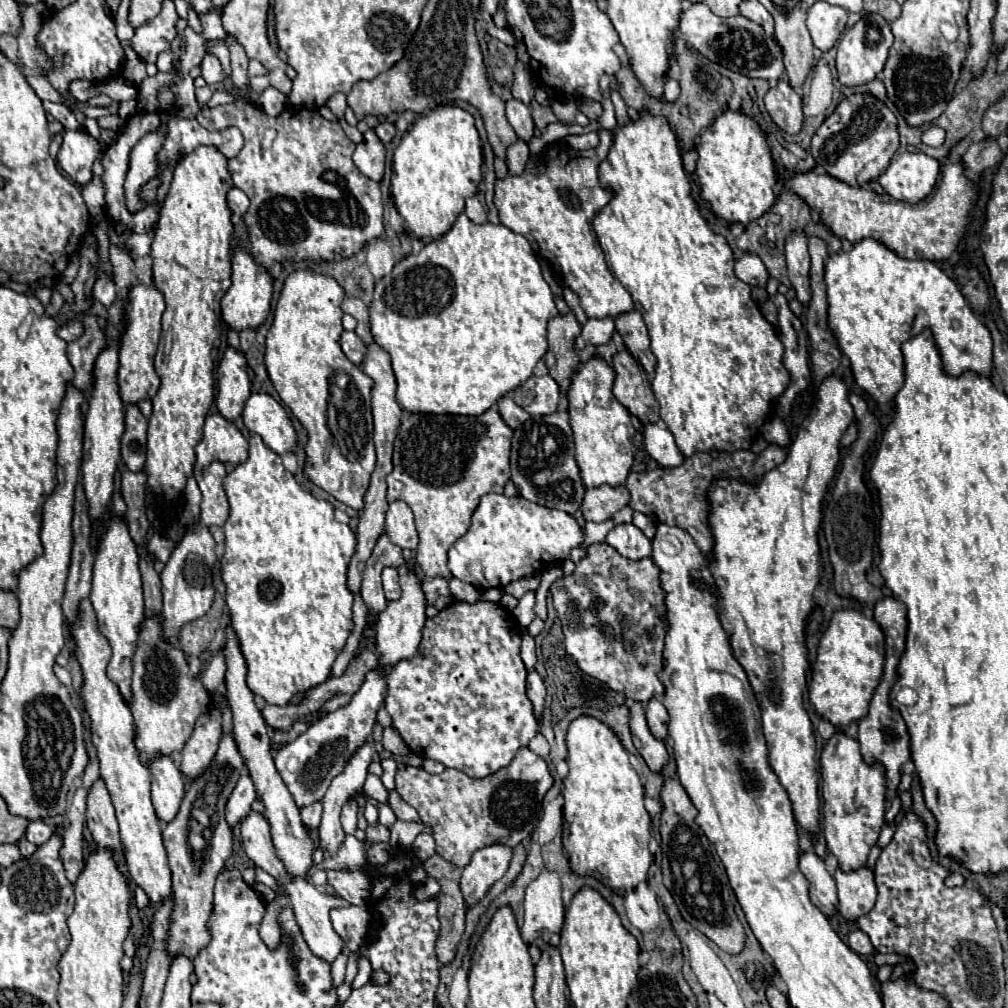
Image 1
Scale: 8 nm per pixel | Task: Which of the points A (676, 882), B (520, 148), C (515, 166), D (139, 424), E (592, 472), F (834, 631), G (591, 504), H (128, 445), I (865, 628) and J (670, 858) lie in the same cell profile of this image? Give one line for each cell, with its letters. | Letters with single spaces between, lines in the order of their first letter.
A J
B C
D H
E
F I
G

